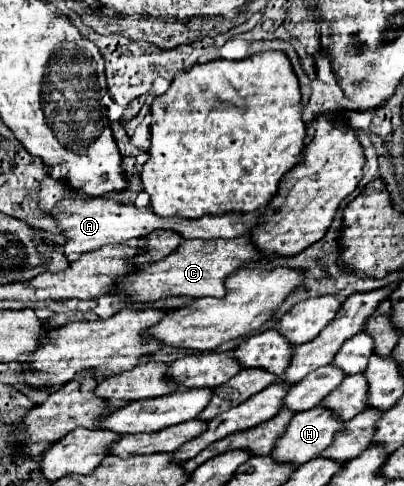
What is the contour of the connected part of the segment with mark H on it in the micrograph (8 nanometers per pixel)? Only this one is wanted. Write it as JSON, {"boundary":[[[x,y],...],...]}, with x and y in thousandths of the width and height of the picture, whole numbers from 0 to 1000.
{"boundary":[[[782,835],[772,844],[752,844],[752,848],[738,848],[718,872],[713,872],[713,885],[703,889],[703,897],[693,901],[693,909],[683,914],[683,922],[673,926],[673,938],[693,951],[723,951],[723,955],[752,955],[782,938],[792,938],[832,901],[832,893],[842,885],[851,885],[851,864],[817,840],[802,840],[802,835]]]}

